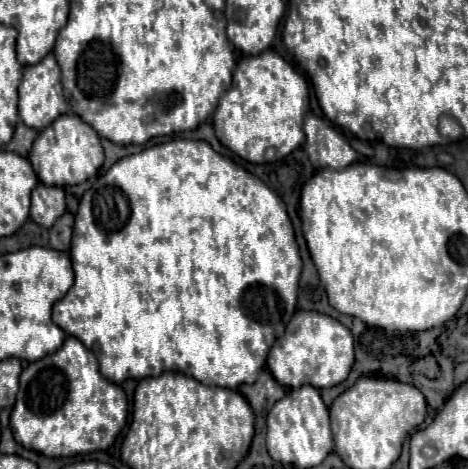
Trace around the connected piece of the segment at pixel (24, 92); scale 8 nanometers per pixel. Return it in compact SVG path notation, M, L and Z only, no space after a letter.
M52 52L42 62L24 68L24 78L20 82L18 92L20 92L18 112L20 112L22 122L28 128L42 130L42 128L46 128L46 124L52 124L58 116L68 114L68 104L66 104L62 84L60 84L60 68L58 68L58 62Z

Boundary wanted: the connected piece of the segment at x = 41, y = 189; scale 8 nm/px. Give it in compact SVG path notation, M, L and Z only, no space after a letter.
M38 184L32 190L32 206L30 206L30 218L44 228L50 228L56 218L60 218L66 212L66 200L64 190L58 186L44 186Z

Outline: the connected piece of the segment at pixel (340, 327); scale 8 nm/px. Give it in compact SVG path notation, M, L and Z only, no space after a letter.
M298 310L280 340L274 342L268 354L268 370L282 386L300 388L302 384L314 384L314 388L332 388L344 382L354 364L352 332L338 320L320 314Z

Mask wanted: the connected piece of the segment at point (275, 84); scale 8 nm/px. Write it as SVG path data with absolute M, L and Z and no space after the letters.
M266 50L258 56L244 56L238 62L232 88L222 94L212 124L216 138L226 148L246 162L262 164L266 148L276 148L276 154L284 158L304 144L302 122L307 110L306 80L274 50Z

